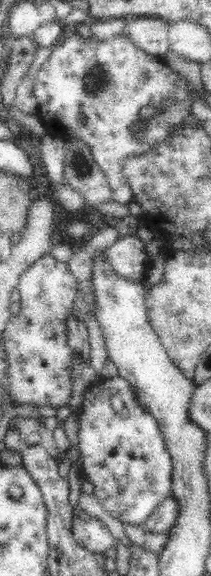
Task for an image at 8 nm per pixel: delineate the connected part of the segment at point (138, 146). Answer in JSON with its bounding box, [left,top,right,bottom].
[32,34,190,205]

